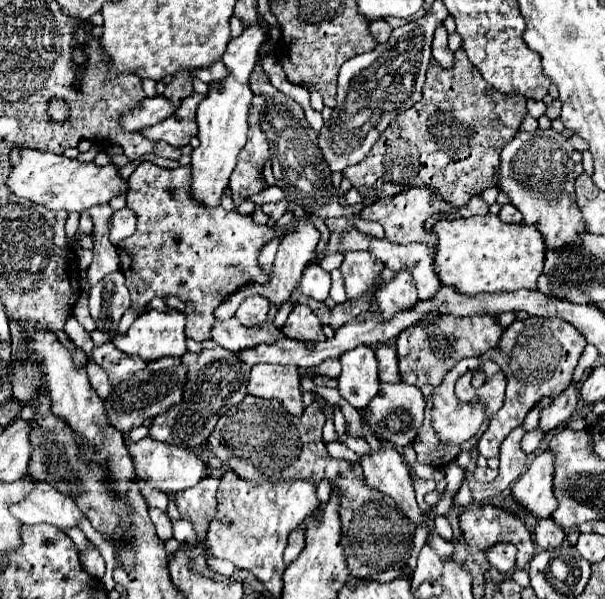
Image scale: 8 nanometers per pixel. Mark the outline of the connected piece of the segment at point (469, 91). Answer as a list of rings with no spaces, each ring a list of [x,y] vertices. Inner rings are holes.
[[[462,49],[454,53],[454,65],[450,69],[440,67],[434,59],[430,61],[428,79],[424,83],[424,99],[410,107],[408,111],[396,115],[396,119],[388,125],[384,135],[376,141],[376,147],[366,155],[364,161],[346,167],[344,177],[350,179],[352,187],[360,191],[364,199],[372,197],[394,197],[402,191],[402,187],[428,187],[442,201],[452,207],[464,207],[474,195],[480,195],[486,187],[498,185],[500,177],[500,151],[502,147],[514,139],[520,129],[520,123],[528,115],[526,99],[522,95],[504,95],[490,87],[480,71],[470,65],[468,57]],[[392,159],[400,159],[400,175],[392,175]]]

